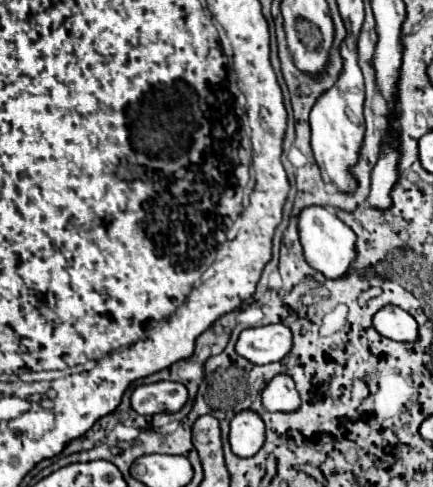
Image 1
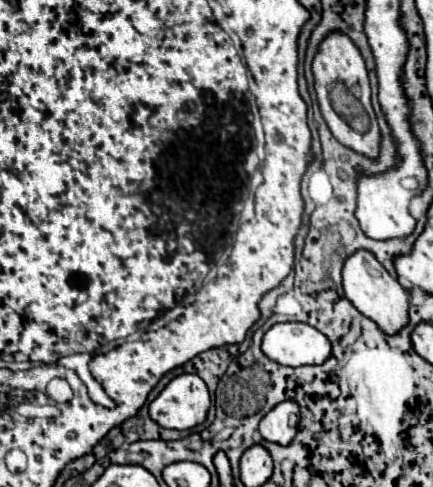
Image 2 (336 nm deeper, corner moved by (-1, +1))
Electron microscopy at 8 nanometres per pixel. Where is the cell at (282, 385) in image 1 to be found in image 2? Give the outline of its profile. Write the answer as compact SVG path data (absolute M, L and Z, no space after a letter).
M285 400L283 404L277 404L259 422L259 434L267 442L287 446L295 438L297 426L299 426L299 406L293 400Z

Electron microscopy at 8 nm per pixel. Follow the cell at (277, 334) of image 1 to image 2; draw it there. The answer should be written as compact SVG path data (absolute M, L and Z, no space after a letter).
M275 324L263 336L263 352L283 366L323 364L331 356L331 342L309 324Z

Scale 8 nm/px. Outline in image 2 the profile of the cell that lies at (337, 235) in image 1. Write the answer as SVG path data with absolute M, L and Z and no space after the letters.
M359 250L347 258L343 266L343 288L347 300L369 320L377 324L383 334L399 334L409 324L409 304L407 290L371 256L367 250Z

